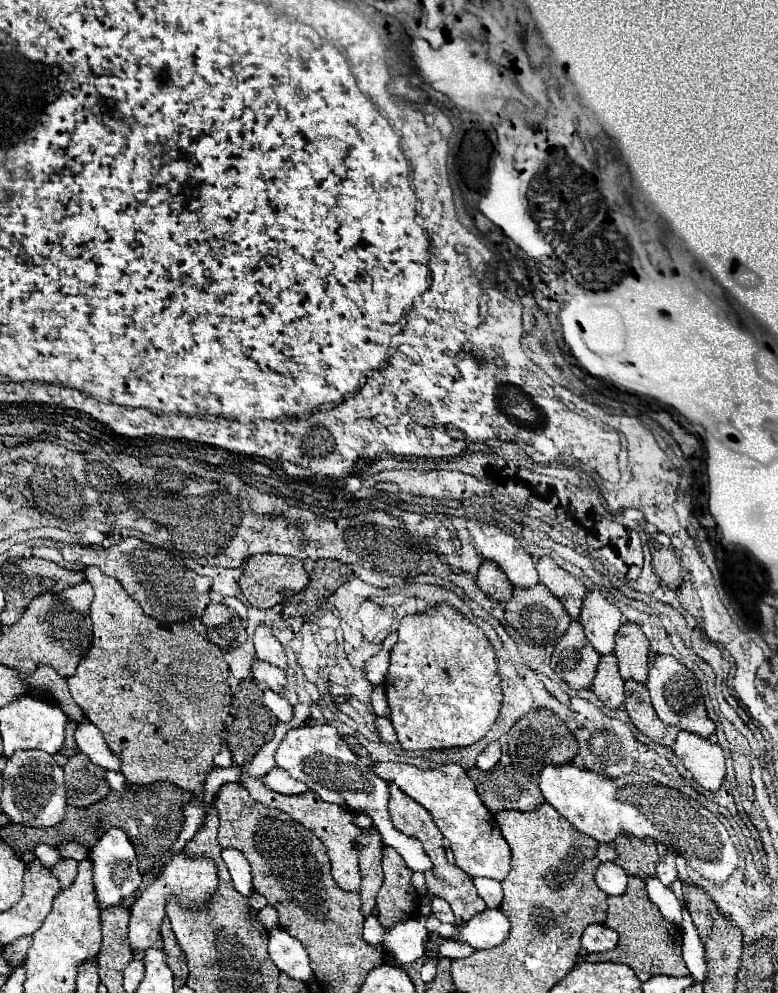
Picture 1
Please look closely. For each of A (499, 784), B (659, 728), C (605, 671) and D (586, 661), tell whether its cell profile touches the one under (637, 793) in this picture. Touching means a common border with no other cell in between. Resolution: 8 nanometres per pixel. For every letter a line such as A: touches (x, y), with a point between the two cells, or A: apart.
A: touches (540, 791)
B: apart
C: apart
D: apart

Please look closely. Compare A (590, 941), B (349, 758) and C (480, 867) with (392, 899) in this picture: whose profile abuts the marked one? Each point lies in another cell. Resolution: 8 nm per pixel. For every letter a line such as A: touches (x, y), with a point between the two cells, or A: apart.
A: apart
B: touches (401, 856)
C: apart

